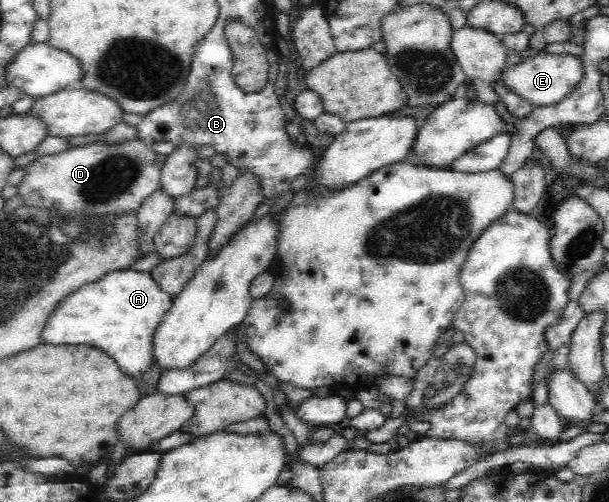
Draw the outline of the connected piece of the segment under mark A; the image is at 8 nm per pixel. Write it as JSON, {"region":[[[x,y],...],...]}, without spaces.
{"region":[[[125,269],[106,273],[100,280],[85,284],[73,297],[64,297],[53,310],[44,328],[44,343],[49,345],[97,345],[97,349],[105,349],[105,353],[113,353],[117,365],[125,369],[125,373],[133,373],[133,377],[142,377],[156,360],[154,343],[156,329],[163,317],[172,307],[172,297],[160,288],[160,284],[149,272],[137,272]]]}

